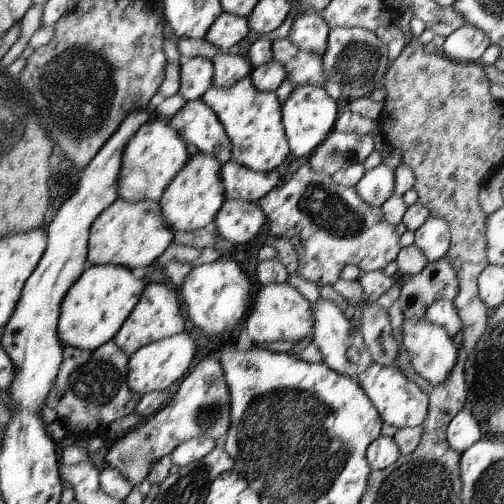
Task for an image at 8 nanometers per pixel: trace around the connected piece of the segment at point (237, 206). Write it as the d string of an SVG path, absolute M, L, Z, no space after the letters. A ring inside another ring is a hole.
M229 199L225 200L215 219L218 234L232 247L253 240L266 222L256 202Z

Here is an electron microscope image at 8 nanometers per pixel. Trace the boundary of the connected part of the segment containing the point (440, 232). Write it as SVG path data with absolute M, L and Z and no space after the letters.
M429 215L415 231L415 246L421 250L428 263L442 259L448 253L451 233L448 224L439 217Z

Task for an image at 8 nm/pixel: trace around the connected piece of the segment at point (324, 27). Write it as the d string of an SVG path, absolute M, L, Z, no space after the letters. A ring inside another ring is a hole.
M306 9L300 12L292 23L292 28L286 37L298 49L314 53L322 58L331 29L321 16L321 12Z

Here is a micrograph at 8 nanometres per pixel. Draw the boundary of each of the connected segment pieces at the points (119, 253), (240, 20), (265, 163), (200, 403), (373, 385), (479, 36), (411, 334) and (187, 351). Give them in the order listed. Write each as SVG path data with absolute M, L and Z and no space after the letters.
M117 199L91 225L84 268L93 265L154 268L158 258L174 243L174 234L165 224L159 202L142 200L127 202Z
M223 12L210 26L205 40L219 52L228 52L228 49L238 44L248 33L246 17Z
M250 75L227 90L211 87L201 99L215 114L226 132L231 161L255 172L278 169L291 153L282 125L281 104L275 92L262 93L251 86Z
M202 360L182 382L170 404L156 415L141 422L117 439L106 454L109 467L118 470L134 487L147 479L150 468L164 456L170 455L176 446L195 437L224 436L230 425L230 396L220 362Z
M372 363L358 378L359 386L378 412L380 419L398 429L418 427L426 421L429 408L429 396L418 387L416 382L409 380L398 367L384 367Z
M466 23L446 38L439 51L456 63L480 63L490 46L491 41L482 30Z
M404 319L402 324L402 342L412 359L412 368L422 378L426 379L431 388L440 385L449 378L450 372L457 362L456 346L444 328L429 322L427 319Z
M186 332L144 346L129 358L128 387L141 396L154 391L164 390L184 376L188 368L190 368L192 360L194 360L194 354L196 354L196 344Z

